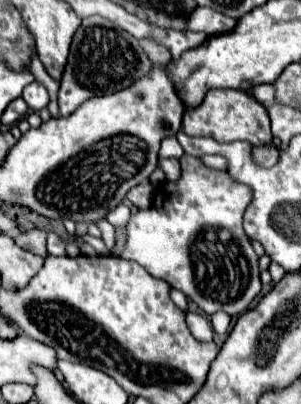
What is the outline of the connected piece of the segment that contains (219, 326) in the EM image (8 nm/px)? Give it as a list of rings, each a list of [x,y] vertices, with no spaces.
[[[218,311],[211,316],[212,327],[217,334],[226,334],[230,321],[231,316],[226,314],[226,312]]]

